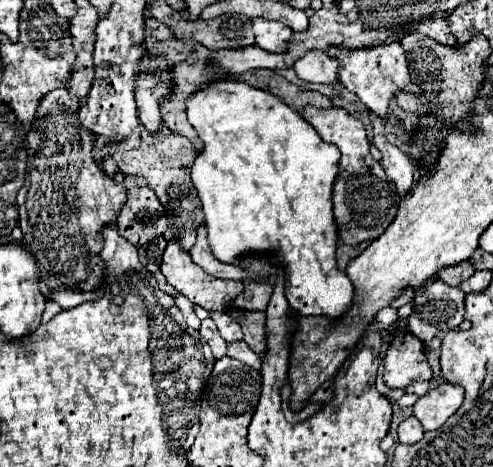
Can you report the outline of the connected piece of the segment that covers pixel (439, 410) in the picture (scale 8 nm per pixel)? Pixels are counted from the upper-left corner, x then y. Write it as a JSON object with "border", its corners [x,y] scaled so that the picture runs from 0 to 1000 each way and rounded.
{"border":[[[899,818],[874,831],[862,848],[854,848],[842,861],[838,887],[850,895],[858,921],[886,921],[907,904],[915,887],[927,882],[935,861],[939,861],[939,831]]]}

